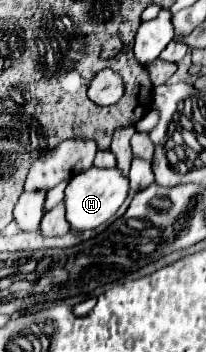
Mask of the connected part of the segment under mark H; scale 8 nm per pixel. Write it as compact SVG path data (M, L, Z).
M91 167L79 175L75 175L67 189L65 189L65 217L73 231L87 231L103 225L107 219L111 219L121 203L125 201L129 193L129 179L119 173L119 169L99 169Z

